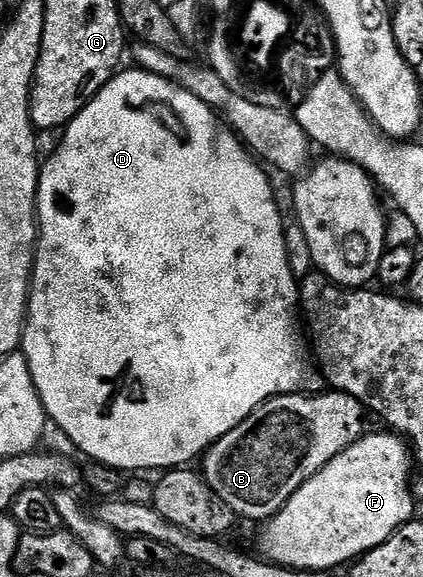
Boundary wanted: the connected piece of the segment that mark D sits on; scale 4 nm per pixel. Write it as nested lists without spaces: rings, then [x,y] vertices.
[[[134,70],[112,76],[111,80],[84,108],[71,119],[71,123],[62,129],[63,141],[55,148],[55,153],[48,160],[42,161],[39,170],[39,198],[37,201],[37,223],[39,226],[39,239],[35,246],[35,266],[31,269],[29,281],[29,295],[27,297],[27,322],[23,326],[23,343],[21,351],[29,362],[29,370],[33,374],[33,382],[37,386],[37,394],[43,403],[50,423],[55,424],[84,452],[88,461],[105,464],[113,469],[118,469],[123,474],[143,474],[146,468],[159,468],[170,470],[180,466],[190,465],[190,460],[198,461],[203,453],[215,444],[229,430],[233,430],[253,410],[257,410],[272,396],[294,396],[296,394],[319,394],[324,391],[325,381],[319,373],[313,359],[313,353],[305,339],[304,329],[301,327],[301,312],[299,307],[299,280],[290,272],[289,259],[286,254],[285,221],[279,213],[279,204],[275,201],[275,192],[267,181],[264,169],[257,163],[256,157],[241,143],[238,136],[231,131],[226,123],[221,122],[215,109],[209,107],[201,98],[193,98],[189,90],[169,82],[152,72]]]

